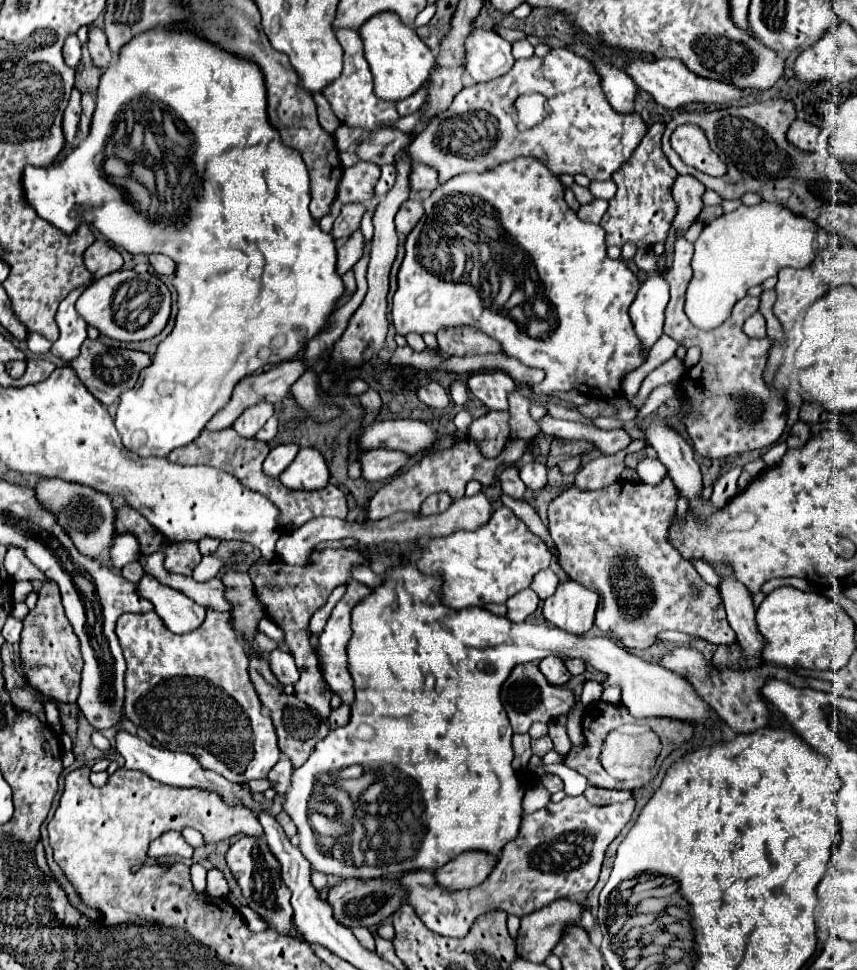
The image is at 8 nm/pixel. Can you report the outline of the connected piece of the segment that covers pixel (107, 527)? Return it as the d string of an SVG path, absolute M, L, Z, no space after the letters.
M53 479L39 481L35 493L37 499L41 499L41 503L53 509L59 525L69 533L69 537L73 537L73 543L81 553L93 559L99 559L99 555L109 553L113 545L113 505L107 495L97 493L95 489L89 489L85 485L69 485L65 481Z

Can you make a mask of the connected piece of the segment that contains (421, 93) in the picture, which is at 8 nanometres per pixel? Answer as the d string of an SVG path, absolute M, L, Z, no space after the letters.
M431 81L423 83L423 87L421 87L417 93L413 93L413 95L409 95L407 99L399 101L399 103L397 103L397 111L399 111L399 115L409 115L409 113L415 113L415 111L417 111L417 109L425 103L427 93L429 93L429 85L431 85Z

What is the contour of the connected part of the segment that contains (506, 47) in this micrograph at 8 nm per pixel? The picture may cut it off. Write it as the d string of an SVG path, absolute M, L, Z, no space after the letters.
M473 27L465 39L465 68L462 81L465 87L491 81L505 75L513 67L511 43L495 31Z

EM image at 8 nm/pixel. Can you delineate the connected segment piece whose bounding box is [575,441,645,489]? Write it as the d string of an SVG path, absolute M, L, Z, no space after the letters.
M633 441L627 449L615 453L615 455L601 455L599 459L589 461L583 465L575 477L575 487L579 489L603 489L615 481L621 479L621 473L625 469L623 459L633 453L643 449L643 441Z

